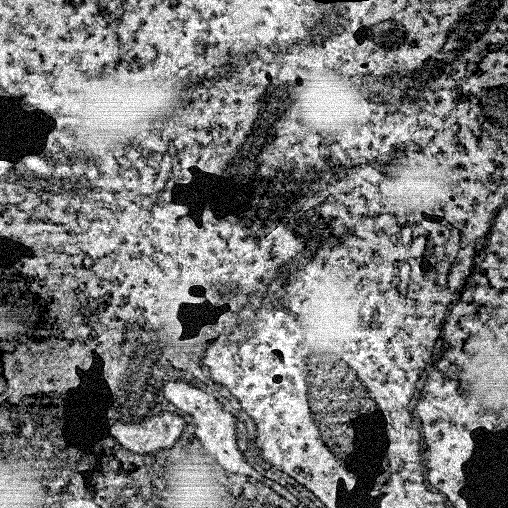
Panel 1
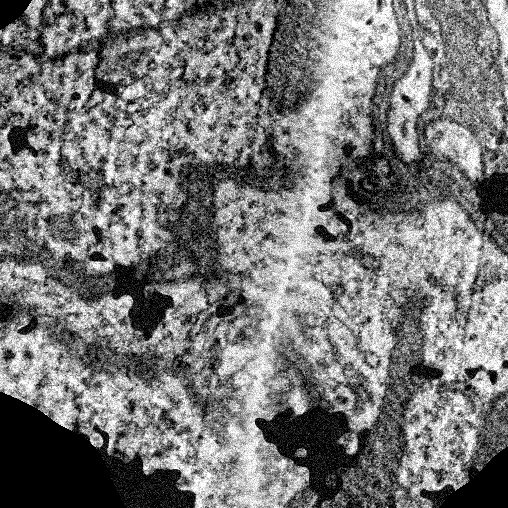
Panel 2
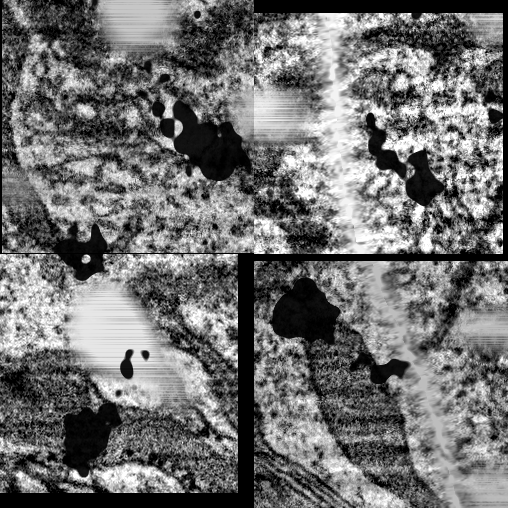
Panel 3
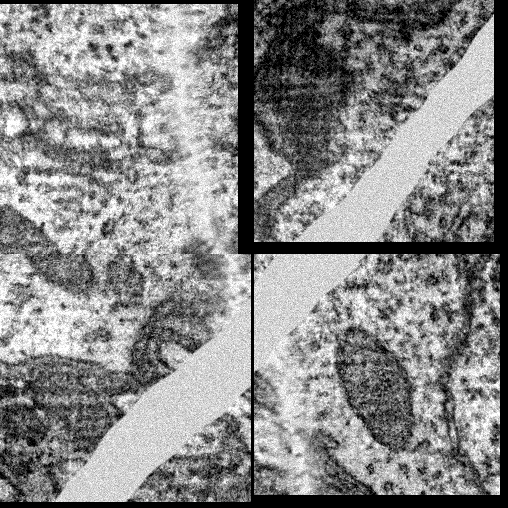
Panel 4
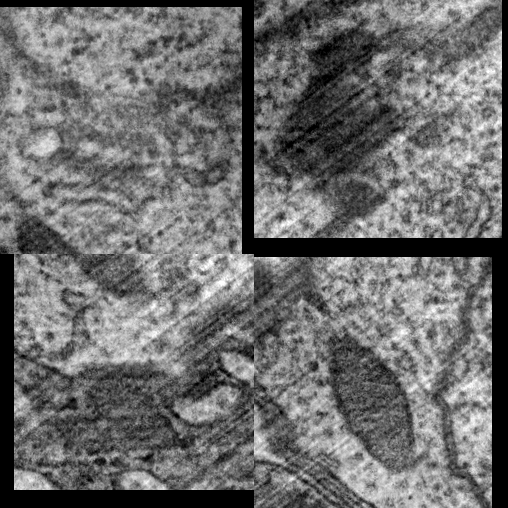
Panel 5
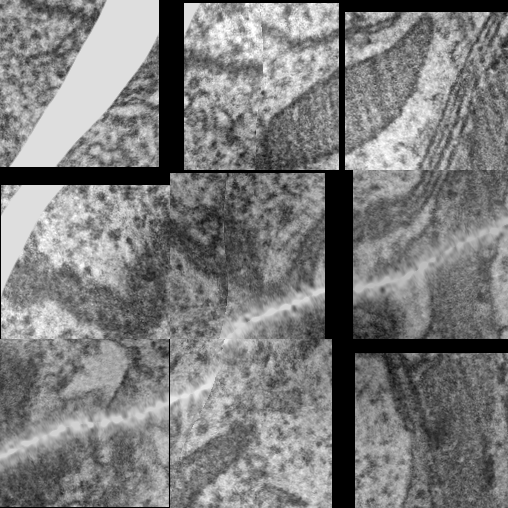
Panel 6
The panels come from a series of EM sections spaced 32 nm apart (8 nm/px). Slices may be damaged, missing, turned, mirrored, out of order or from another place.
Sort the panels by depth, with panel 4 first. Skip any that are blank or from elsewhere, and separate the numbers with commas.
4, 5, 1, 2, 3, 6

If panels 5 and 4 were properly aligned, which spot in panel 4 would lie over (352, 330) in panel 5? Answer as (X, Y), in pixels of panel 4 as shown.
(355, 312)

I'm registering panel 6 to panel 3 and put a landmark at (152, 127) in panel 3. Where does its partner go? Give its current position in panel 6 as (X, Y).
(101, 398)

